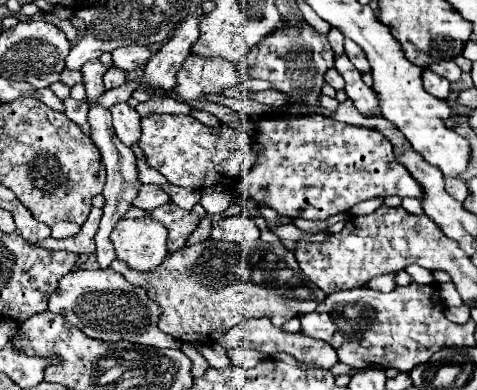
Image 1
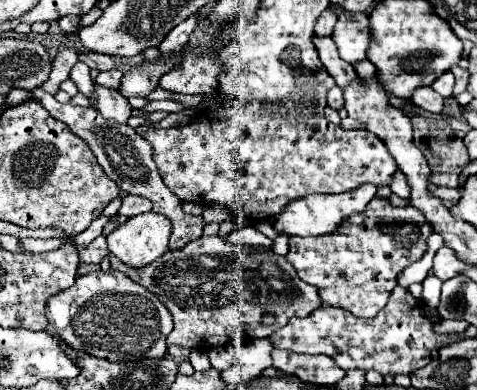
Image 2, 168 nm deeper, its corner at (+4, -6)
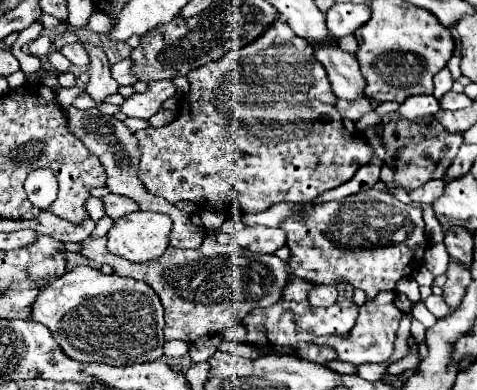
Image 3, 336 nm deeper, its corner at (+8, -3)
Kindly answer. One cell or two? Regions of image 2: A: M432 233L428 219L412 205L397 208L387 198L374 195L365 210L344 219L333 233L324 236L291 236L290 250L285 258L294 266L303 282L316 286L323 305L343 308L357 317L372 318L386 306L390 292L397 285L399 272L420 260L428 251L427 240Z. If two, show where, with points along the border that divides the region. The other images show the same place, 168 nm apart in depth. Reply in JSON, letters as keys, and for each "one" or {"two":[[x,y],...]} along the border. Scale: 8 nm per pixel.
{"A":"one"}

